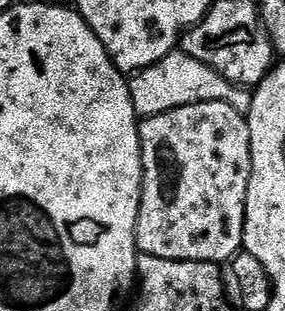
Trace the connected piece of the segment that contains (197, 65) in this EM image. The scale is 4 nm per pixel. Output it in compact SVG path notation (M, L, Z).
M181 50L170 52L165 58L161 58L161 62L134 73L129 83L133 110L140 118L165 114L174 108L197 102L225 102L244 114L251 109L251 92L248 89L230 84L224 76L217 74L217 70L205 66L205 62L197 62L197 58L189 58L189 54Z

